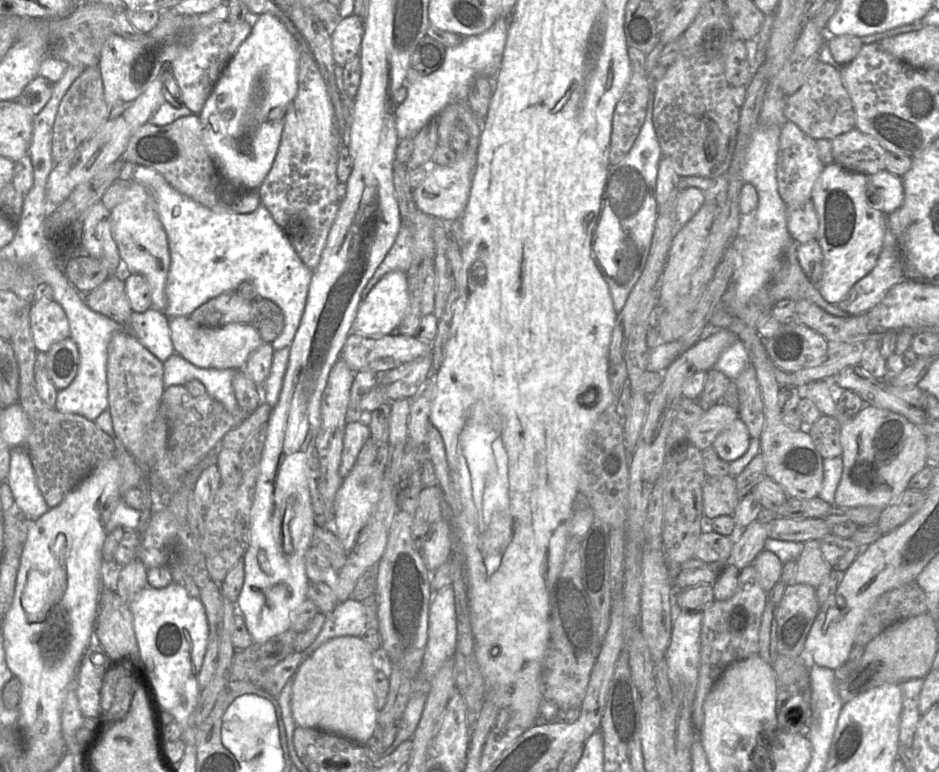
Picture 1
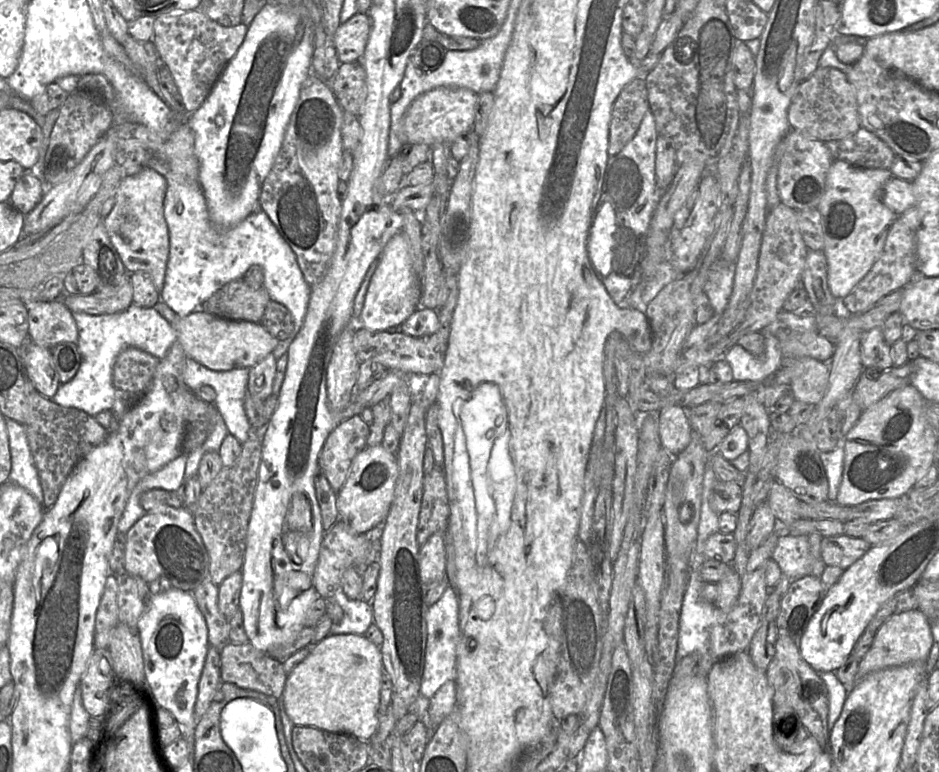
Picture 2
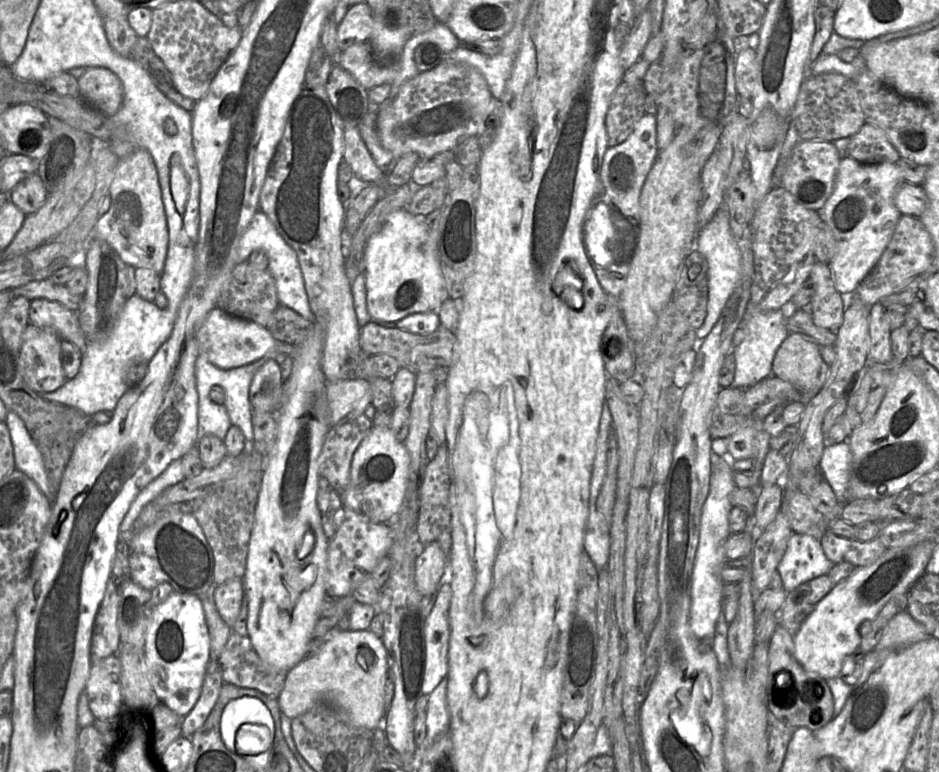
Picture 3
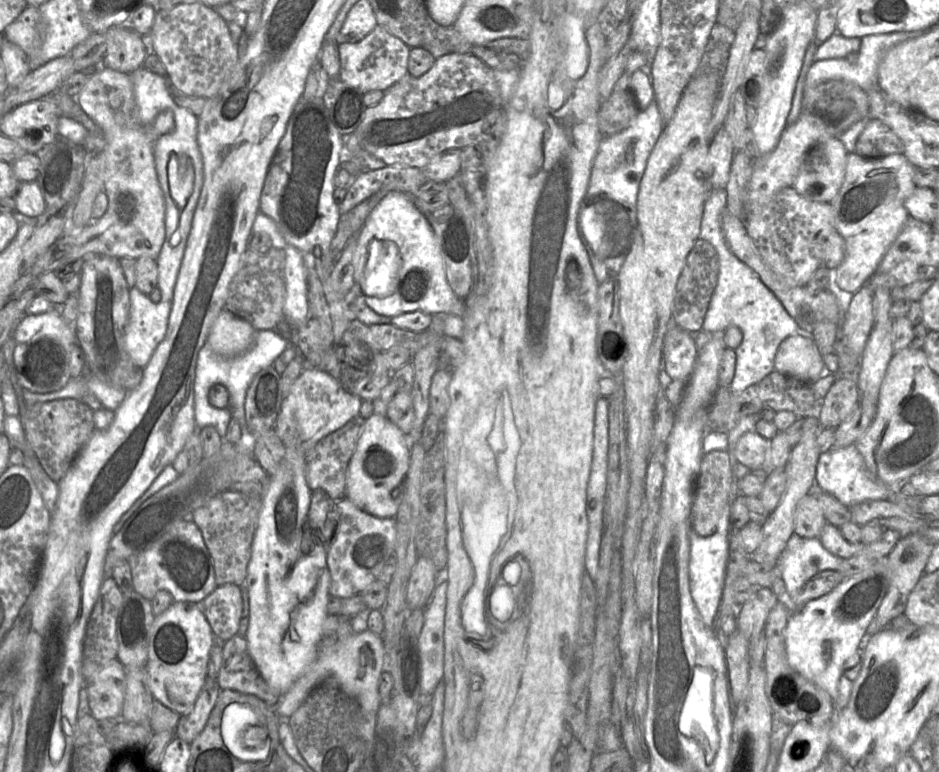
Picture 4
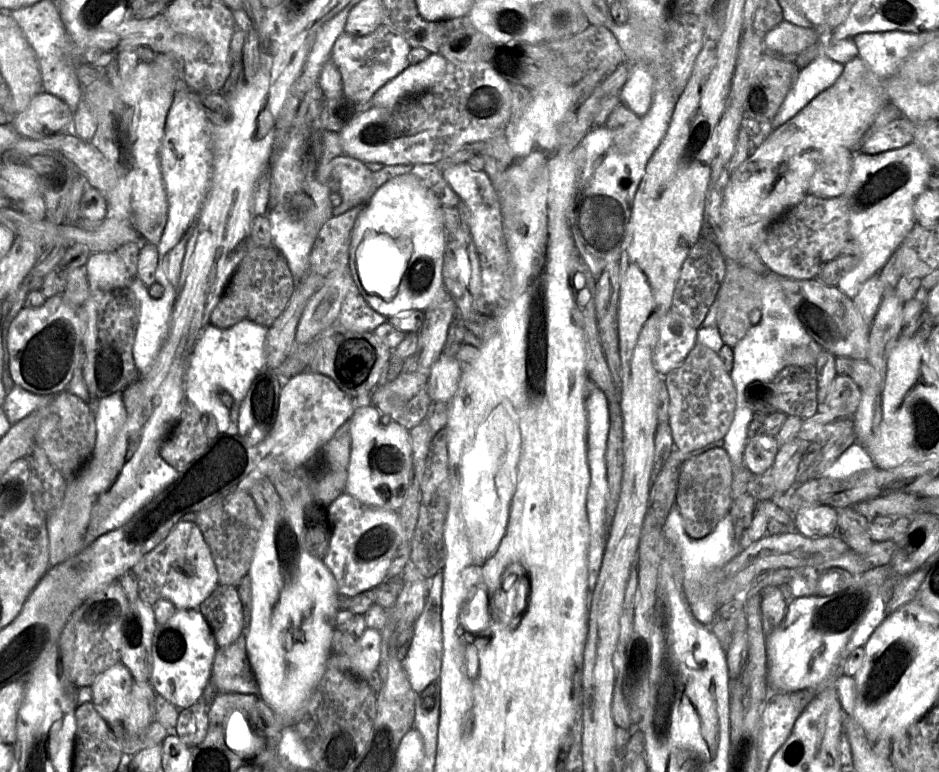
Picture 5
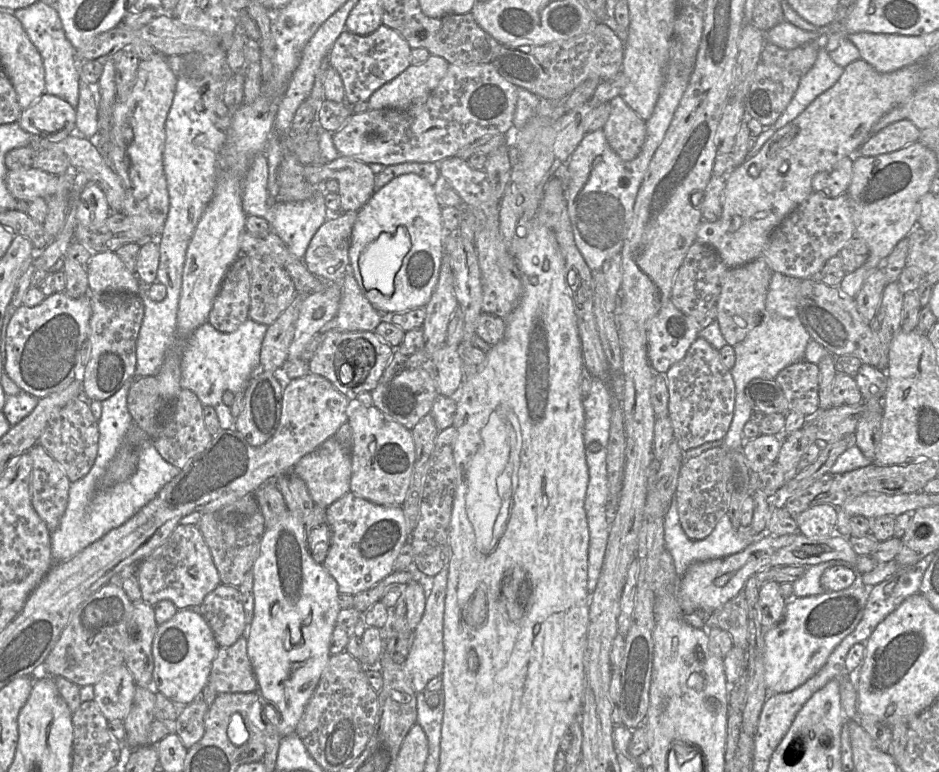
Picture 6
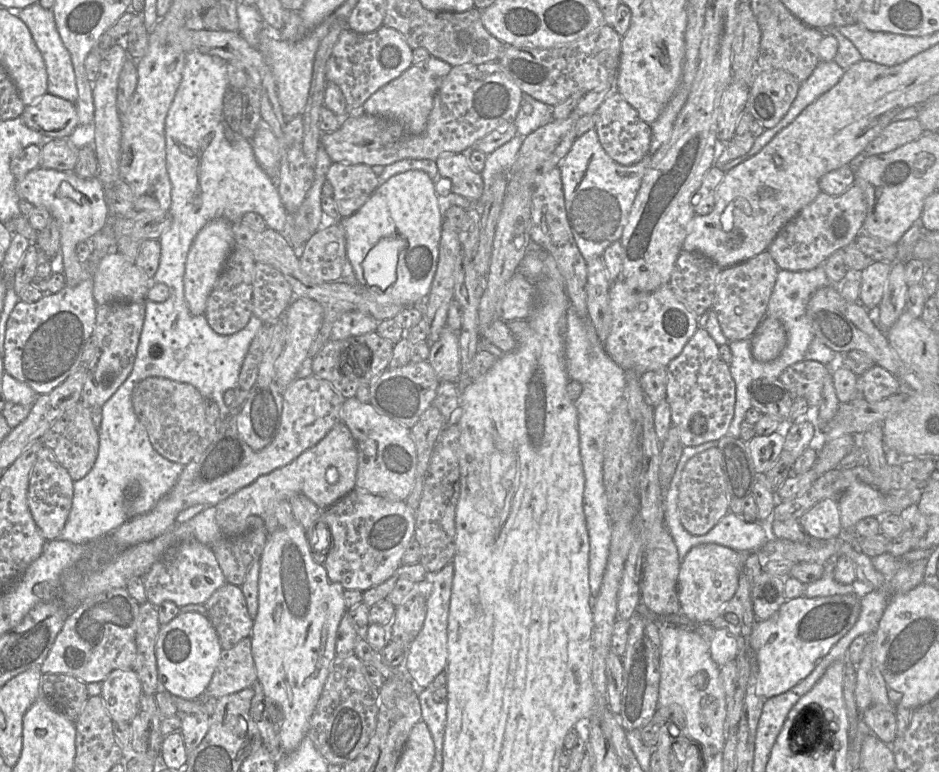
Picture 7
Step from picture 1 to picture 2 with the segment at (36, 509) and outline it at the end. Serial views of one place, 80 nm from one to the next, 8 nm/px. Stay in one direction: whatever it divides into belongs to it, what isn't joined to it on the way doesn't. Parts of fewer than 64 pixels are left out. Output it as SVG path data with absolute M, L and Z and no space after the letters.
M6 419L6 427L12 464L8 481L22 487L44 505L44 494L25 428L13 419Z

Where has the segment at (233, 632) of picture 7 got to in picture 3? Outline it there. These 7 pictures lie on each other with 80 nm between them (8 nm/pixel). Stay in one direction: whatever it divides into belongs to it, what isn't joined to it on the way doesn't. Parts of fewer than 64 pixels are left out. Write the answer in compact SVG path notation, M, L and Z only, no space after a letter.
M243 578L230 579L214 587L214 602L223 621L233 626L236 621L244 597Z

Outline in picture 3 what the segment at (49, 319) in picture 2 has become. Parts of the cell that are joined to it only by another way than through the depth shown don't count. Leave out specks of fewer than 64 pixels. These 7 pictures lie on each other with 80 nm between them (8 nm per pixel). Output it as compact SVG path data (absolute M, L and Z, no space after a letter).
M35 299L30 302L28 321L36 327L55 332L61 340L73 343L84 352L87 339L80 328L77 312L59 303Z

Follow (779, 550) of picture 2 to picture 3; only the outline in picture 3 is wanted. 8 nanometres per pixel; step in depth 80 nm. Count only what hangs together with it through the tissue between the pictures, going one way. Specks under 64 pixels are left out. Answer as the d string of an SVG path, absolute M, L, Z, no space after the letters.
M793 533L777 572L781 576L784 590L788 593L804 582L827 575L833 565L826 557L820 540L812 534Z

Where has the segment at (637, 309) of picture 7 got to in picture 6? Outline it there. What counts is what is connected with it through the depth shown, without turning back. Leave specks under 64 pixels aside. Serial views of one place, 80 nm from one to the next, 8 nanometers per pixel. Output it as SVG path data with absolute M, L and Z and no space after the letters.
M671 300L663 304L647 329L647 356L657 374L666 374L672 365L681 361L692 343L698 338L699 323L675 307Z

